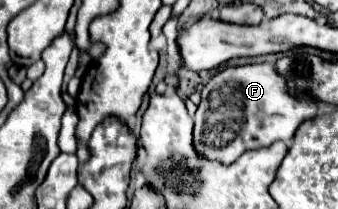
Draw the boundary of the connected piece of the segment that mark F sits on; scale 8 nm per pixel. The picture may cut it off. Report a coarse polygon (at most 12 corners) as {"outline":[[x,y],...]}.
{"outline":[[274,65],[228,67],[202,89],[208,159],[292,141],[316,117]]}

